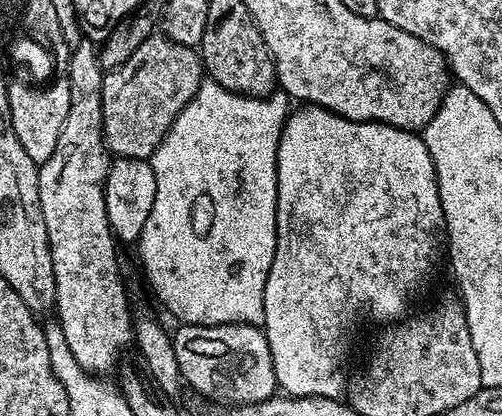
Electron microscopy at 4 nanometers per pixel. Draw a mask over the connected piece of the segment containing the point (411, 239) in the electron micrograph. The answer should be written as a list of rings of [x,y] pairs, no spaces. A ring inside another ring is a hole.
[[[307,104],[290,111],[283,126],[283,134],[279,138],[279,150],[277,151],[277,245],[275,246],[275,258],[271,262],[271,270],[267,274],[267,286],[263,290],[263,310],[265,311],[265,322],[263,331],[269,349],[271,350],[271,362],[275,366],[275,378],[277,379],[278,389],[282,393],[291,396],[322,396],[332,400],[341,400],[347,388],[347,375],[345,376],[345,363],[349,360],[349,351],[353,348],[353,331],[360,326],[361,320],[367,324],[379,324],[385,322],[397,322],[406,315],[405,311],[409,308],[409,303],[413,300],[413,295],[421,288],[421,283],[429,276],[429,271],[433,268],[433,259],[437,256],[437,243],[442,243],[443,229],[445,227],[445,215],[443,206],[439,202],[439,186],[437,185],[437,175],[435,174],[435,162],[427,150],[424,139],[416,131],[407,128],[396,128],[390,124],[374,124],[372,122],[362,122],[359,120],[348,120],[339,114],[335,114],[326,108],[320,108],[317,104]]]

